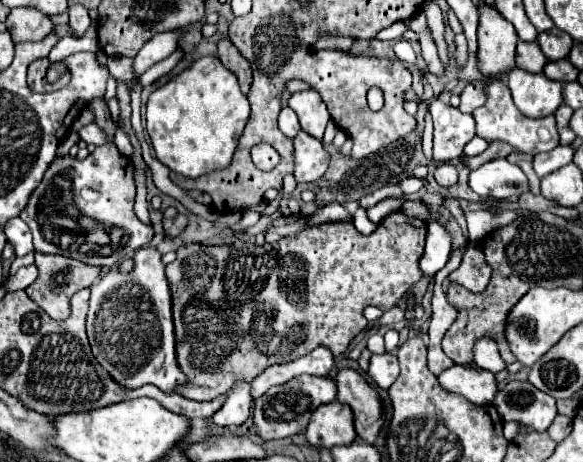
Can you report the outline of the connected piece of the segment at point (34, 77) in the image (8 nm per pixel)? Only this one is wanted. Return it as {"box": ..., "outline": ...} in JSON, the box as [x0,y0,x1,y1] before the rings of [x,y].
{"box":[27,59,69,93],"outline":[[[39,59],[29,67],[29,75],[27,81],[31,85],[31,89],[35,89],[37,93],[47,93],[47,91],[57,91],[61,87],[65,87],[69,83],[69,75],[59,77],[57,81],[47,81],[47,69],[49,69],[51,61],[49,59]]]}

